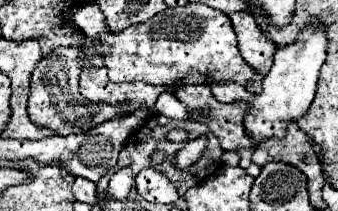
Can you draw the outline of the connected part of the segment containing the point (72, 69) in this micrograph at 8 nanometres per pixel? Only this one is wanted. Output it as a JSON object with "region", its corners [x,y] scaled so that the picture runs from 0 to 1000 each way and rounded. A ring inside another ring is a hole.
{"region":[[[251,175],[251,232],[204,232],[204,223],[175,223],[145,270],[127,270],[98,355],[92,355],[92,441],[86,441],[86,488],[80,526],[92,573],[109,602],[151,611],[163,640],[210,640],[210,630],[251,630],[269,602],[287,602],[322,564],[334,564],[334,517],[322,498],[263,498],[251,460],[234,441],[234,327],[240,289],[263,280],[275,308],[305,308],[299,270],[281,261],[281,213]],[[257,251],[257,261],[251,261]]]}

